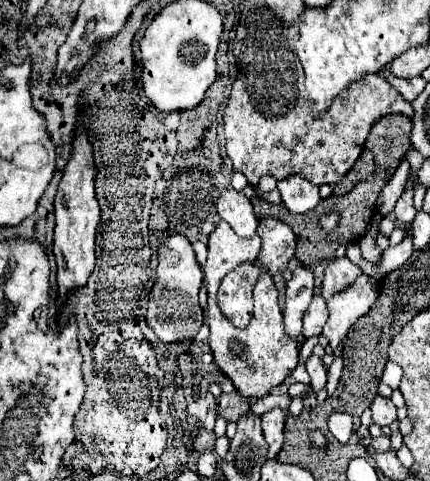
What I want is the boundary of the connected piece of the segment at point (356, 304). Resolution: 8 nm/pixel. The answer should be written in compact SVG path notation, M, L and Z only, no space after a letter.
M360 275L346 291L340 291L332 299L328 299L330 317L324 325L322 335L330 341L332 351L338 349L348 329L370 311L376 299L378 291L374 291L374 281L368 275Z

